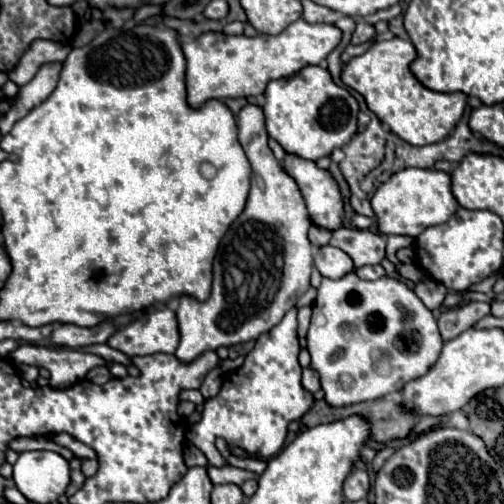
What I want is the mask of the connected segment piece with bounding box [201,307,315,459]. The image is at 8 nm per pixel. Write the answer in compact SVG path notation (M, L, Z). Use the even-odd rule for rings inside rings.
M293 307L271 331L257 339L243 365L231 377L223 379L221 391L205 401L201 419L207 417L207 421L211 421L219 431L219 437L223 437L231 447L239 447L259 459L277 455L285 443L289 423L299 421L315 403L313 395L301 385L301 365L297 361L299 351L297 309ZM263 391L273 391L275 395L263 395Z

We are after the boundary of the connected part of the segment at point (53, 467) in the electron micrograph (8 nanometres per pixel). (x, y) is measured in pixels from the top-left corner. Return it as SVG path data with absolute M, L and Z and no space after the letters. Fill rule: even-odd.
M23 451L13 465L17 489L35 503L49 503L65 493L69 461L55 451Z

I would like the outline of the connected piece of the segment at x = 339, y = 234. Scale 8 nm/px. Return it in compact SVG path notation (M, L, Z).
M341 227L333 231L329 245L343 249L355 263L355 269L363 265L377 265L385 257L385 237L367 229Z

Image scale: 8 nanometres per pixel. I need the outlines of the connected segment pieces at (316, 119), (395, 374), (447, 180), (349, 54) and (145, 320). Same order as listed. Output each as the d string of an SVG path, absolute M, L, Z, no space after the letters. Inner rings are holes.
M319 65L305 67L293 77L271 81L265 91L263 113L269 137L287 153L311 161L327 157L333 149L351 141L357 131L357 111L357 99L347 89L335 85L331 73Z
M347 273L341 279L323 277L317 289L311 327L307 333L307 349L311 355L311 367L321 375L321 387L331 405L373 401L387 393L399 391L407 381L427 373L443 347L433 313L419 301L413 289L405 281L393 277L381 277L377 281L379 283L363 281L355 273Z
M403 169L389 177L371 199L377 215L377 227L385 235L417 237L431 225L445 223L459 207L451 193L451 175L435 169Z
M367 42L366 44L361 45L349 45L344 50L341 55L341 61L346 64L350 61L353 57L362 55L367 51L367 49L371 46L372 42Z
M157 307L139 317L139 321L127 325L127 329L119 329L119 333L115 333L107 345L123 351L129 357L175 353L179 345L175 313L169 307Z

